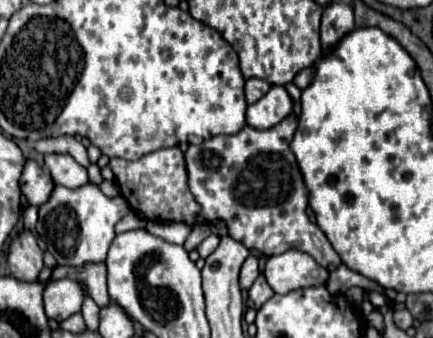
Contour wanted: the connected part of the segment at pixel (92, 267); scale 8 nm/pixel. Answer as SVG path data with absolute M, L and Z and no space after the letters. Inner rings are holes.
M90 263L82 265L78 269L74 267L56 267L52 271L52 279L62 279L62 277L74 277L74 281L82 281L88 289L88 295L98 301L98 307L106 307L110 303L108 291L106 291L106 265L104 263Z

